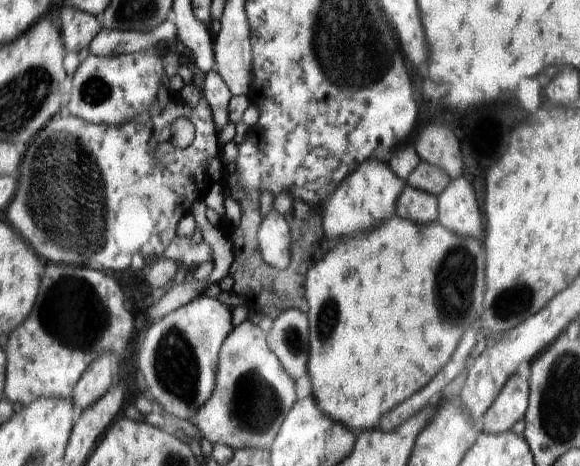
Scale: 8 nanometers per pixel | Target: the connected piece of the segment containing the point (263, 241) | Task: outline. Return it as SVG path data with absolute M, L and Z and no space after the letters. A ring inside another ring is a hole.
M272 209L262 217L257 231L258 247L267 264L273 268L286 267L290 259L290 229L284 216Z

